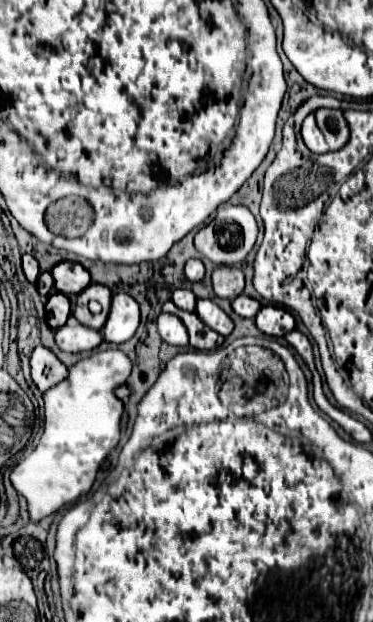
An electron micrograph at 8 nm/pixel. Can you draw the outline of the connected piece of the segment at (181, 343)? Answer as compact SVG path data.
M161 313L157 319L159 325L159 335L165 343L169 345L177 345L177 347L187 347L189 345L189 337L187 337L187 329L181 323L181 319L177 315L171 313Z

